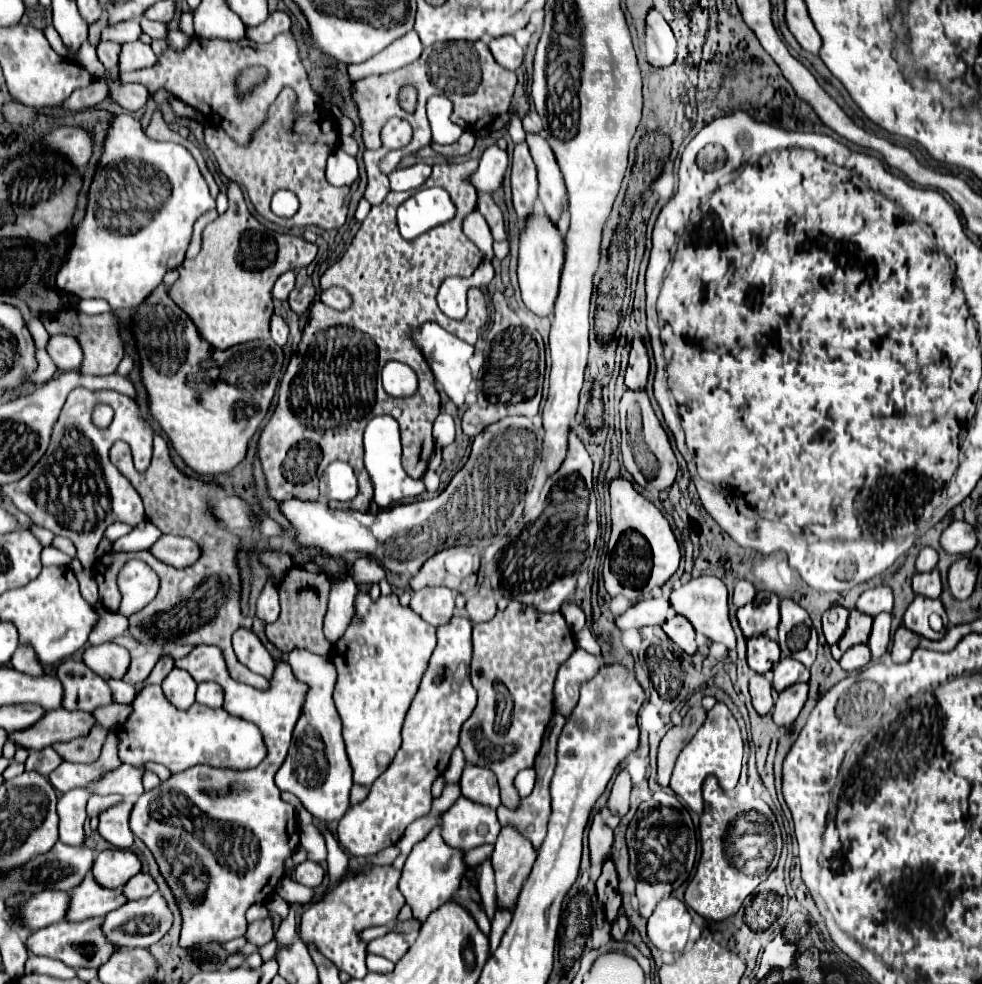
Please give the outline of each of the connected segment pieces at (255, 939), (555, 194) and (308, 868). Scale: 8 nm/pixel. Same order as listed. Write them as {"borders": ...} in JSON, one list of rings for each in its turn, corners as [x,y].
{"borders":[[[[266,916],[262,920],[256,920],[248,926],[248,942],[252,944],[258,944],[258,946],[264,946],[266,942],[272,940],[274,936],[274,922],[272,922],[272,916]]],[[[526,132],[526,144],[528,144],[534,164],[536,164],[538,196],[542,200],[544,212],[556,222],[558,214],[560,214],[560,206],[564,202],[564,194],[566,194],[560,168],[556,166],[556,158],[554,158],[548,142],[540,134]]],[[[306,860],[306,862],[296,866],[294,876],[296,876],[296,882],[300,882],[300,884],[304,884],[308,888],[316,888],[324,880],[324,870],[322,870],[322,866],[318,862]]]]}

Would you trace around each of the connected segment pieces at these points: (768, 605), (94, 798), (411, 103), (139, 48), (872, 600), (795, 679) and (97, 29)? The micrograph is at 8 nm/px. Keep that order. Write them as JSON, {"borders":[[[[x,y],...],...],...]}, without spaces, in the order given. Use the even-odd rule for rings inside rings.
{"borders":[[[[758,592],[754,602],[738,608],[736,616],[746,638],[766,634],[778,626],[778,602],[780,598],[774,592]]],[[[92,794],[90,798],[88,798],[88,814],[90,816],[98,816],[104,808],[108,808],[108,806],[112,806],[114,803],[118,803],[122,800],[120,795],[114,795],[111,798],[106,798],[107,796],[98,796],[98,794]]],[[[404,86],[400,90],[400,108],[404,112],[414,114],[414,110],[416,110],[416,88],[414,86]]],[[[140,40],[128,42],[122,46],[122,52],[120,52],[120,70],[122,72],[142,70],[148,66],[154,66],[156,62],[158,62],[158,58],[152,52],[152,48]]],[[[876,586],[866,590],[858,602],[856,608],[864,614],[876,616],[880,612],[892,612],[892,588],[890,586]]],[[[794,658],[780,660],[772,668],[772,674],[774,674],[772,686],[774,686],[776,692],[782,692],[784,688],[788,688],[792,684],[798,684],[798,682],[808,682],[808,678],[810,678],[808,668],[804,664],[800,664],[800,662],[796,662]]],[[[102,16],[102,18],[100,18],[100,22],[98,22],[98,24],[92,24],[91,26],[89,26],[88,41],[95,48],[99,44],[102,26],[106,26],[106,16]]]]}

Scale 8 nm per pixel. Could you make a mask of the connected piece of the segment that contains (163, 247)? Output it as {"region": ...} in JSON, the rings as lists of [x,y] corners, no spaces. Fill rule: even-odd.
{"region":[[[130,114],[116,116],[104,144],[100,168],[88,194],[86,218],[76,228],[74,246],[66,264],[56,274],[56,286],[80,298],[106,298],[114,310],[140,306],[144,298],[162,282],[162,278],[168,282],[168,286],[176,282],[176,268],[180,268],[184,262],[188,242],[192,238],[192,226],[200,214],[214,206],[216,202],[208,192],[208,184],[200,174],[196,160],[184,146],[150,140],[136,118]]]}

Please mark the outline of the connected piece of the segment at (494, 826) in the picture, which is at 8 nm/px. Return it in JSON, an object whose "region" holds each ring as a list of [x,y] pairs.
{"region":[[[460,796],[442,816],[444,840],[462,850],[472,850],[472,846],[494,844],[500,832],[500,822],[496,810],[490,806],[480,806],[464,796]]]}

